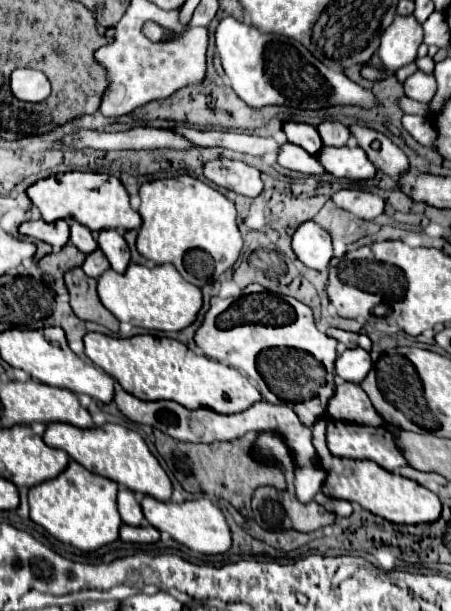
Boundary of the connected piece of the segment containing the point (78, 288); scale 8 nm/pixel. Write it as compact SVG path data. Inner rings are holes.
M81 268L65 274L65 284L71 294L71 308L81 320L97 322L111 332L119 332L119 320L101 304L97 296L97 280L89 278Z

